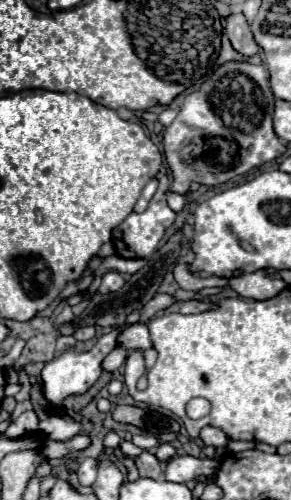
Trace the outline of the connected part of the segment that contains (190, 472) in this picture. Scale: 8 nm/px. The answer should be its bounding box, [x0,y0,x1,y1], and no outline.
[164,455,220,483]

